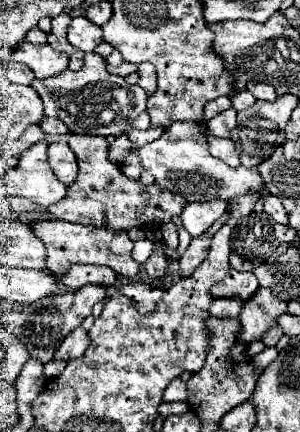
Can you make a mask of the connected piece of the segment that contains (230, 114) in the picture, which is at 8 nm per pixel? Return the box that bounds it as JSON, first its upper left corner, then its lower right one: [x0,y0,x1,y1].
[207,108,237,138]

